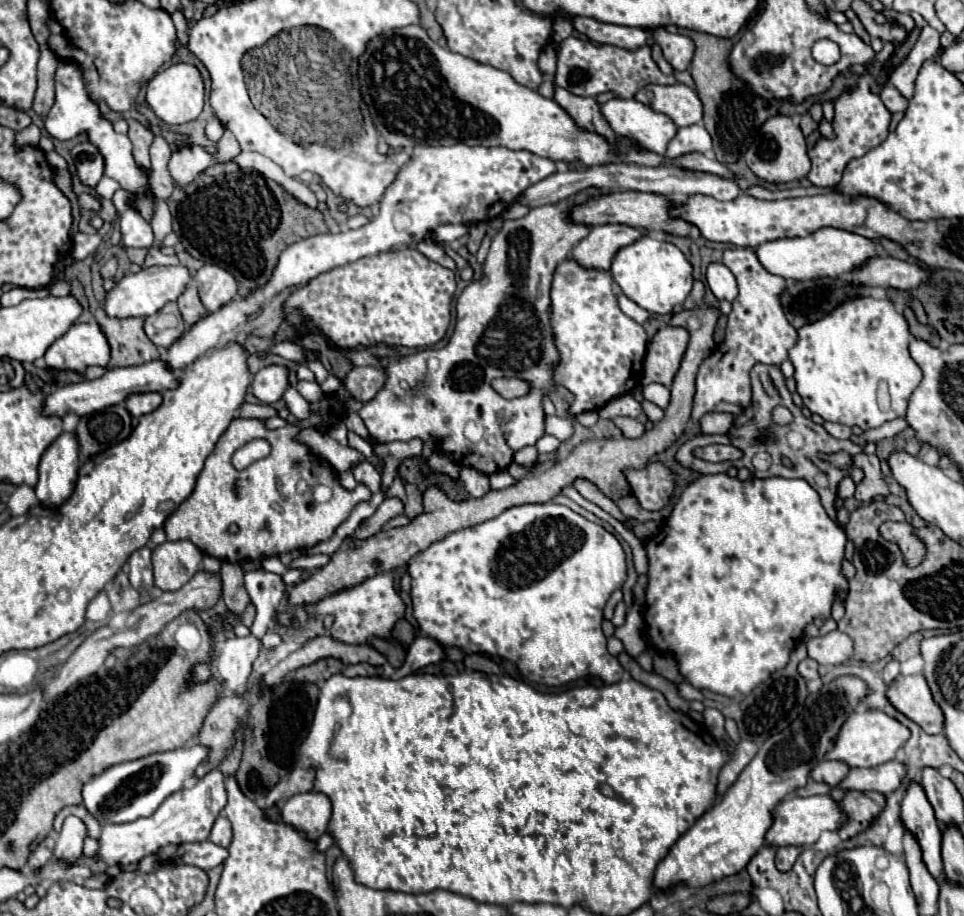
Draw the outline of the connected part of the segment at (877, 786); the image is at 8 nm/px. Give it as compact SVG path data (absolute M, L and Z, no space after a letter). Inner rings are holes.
M887 762L877 768L851 768L849 774L837 784L843 790L877 790L893 792L905 776L905 766L899 762Z

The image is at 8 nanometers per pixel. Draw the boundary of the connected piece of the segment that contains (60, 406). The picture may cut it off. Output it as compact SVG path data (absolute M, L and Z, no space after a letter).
M153 360L141 366L133 366L133 368L113 368L109 372L105 372L101 378L97 380L85 380L79 384L69 384L61 390L55 390L53 394L49 394L45 398L45 408L43 412L49 414L57 414L63 416L67 410L75 410L79 416L87 416L95 410L125 402L127 396L131 394L139 394L139 392L159 392L159 390L167 390L167 388L175 388L177 386L177 378L175 374L167 368L167 364L163 360Z

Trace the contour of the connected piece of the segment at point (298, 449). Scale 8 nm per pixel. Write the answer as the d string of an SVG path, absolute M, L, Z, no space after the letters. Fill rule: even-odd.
M327 394L321 402L309 404L309 410L311 416L307 420L297 420L279 430L265 428L265 422L257 418L235 418L213 456L205 462L189 500L185 500L165 522L167 540L191 540L203 554L235 564L311 548L329 540L339 524L347 520L355 504L369 500L371 494L361 482L355 490L347 492L337 480L331 464L297 440L297 434L305 428L331 428L345 412L343 404ZM255 438L267 440L271 444L271 454L263 460L255 460L245 470L235 470L231 464L233 452ZM319 484L329 486L333 492L327 502L317 502L313 498L313 488ZM229 524L237 524L239 532L231 534Z

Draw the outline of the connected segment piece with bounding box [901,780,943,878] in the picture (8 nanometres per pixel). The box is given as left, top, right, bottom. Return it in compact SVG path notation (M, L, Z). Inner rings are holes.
M917 780L907 784L905 796L901 800L901 820L905 820L905 826L917 836L923 850L923 860L929 872L937 878L937 872L943 868L941 828L935 818L935 810L925 796L923 784Z

